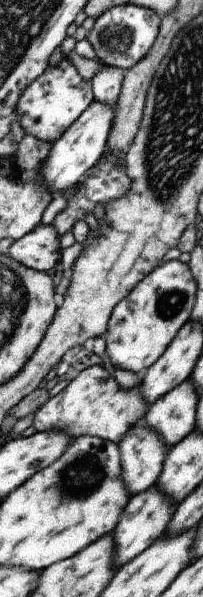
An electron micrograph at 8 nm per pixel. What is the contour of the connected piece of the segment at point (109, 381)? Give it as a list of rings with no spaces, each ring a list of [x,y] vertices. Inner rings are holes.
[[[94,364],[90,367],[84,368],[82,371],[79,371],[78,375],[76,375],[74,379],[71,379],[70,382],[59,393],[54,395],[52,398],[48,399],[45,405],[42,404],[42,407],[39,407],[39,410],[35,411],[35,415],[31,425],[35,427],[36,432],[44,431],[47,430],[48,428],[56,428],[56,429],[60,428],[61,430],[64,430],[71,437],[71,439],[74,439],[74,437],[76,436],[89,435],[89,436],[96,436],[102,438],[103,440],[108,440],[108,441],[113,441],[114,443],[118,443],[122,439],[122,436],[126,433],[126,430],[128,428],[131,428],[136,423],[142,420],[142,417],[145,414],[147,407],[149,406],[144,401],[144,398],[141,396],[141,391],[139,390],[140,386],[141,385],[140,385],[140,376],[139,376],[138,384],[125,390],[124,388],[121,388],[116,383],[116,380],[113,378],[113,375],[108,374],[108,372],[106,372],[106,369],[102,365]]]

